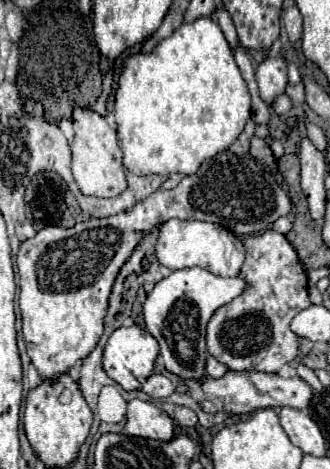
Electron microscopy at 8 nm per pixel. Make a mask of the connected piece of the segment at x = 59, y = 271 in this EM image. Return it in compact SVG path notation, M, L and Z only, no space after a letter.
M228 151L218 153L214 159L206 161L194 175L184 177L174 189L158 189L156 195L146 197L136 203L132 209L118 213L114 217L90 219L84 223L76 223L70 229L62 227L44 227L36 233L36 237L26 239L20 245L16 265L20 275L20 313L22 313L22 333L28 347L28 355L32 365L40 373L42 379L60 379L60 375L68 373L80 359L86 359L100 335L104 333L104 315L108 311L108 297L112 293L112 285L122 269L122 265L130 259L132 251L138 243L152 233L154 227L160 227L168 219L198 219L208 223L218 223L224 229L230 229L234 235L256 235L264 233L272 227L278 217L290 215L290 197L278 185L272 173L264 169L250 155L236 157Z

